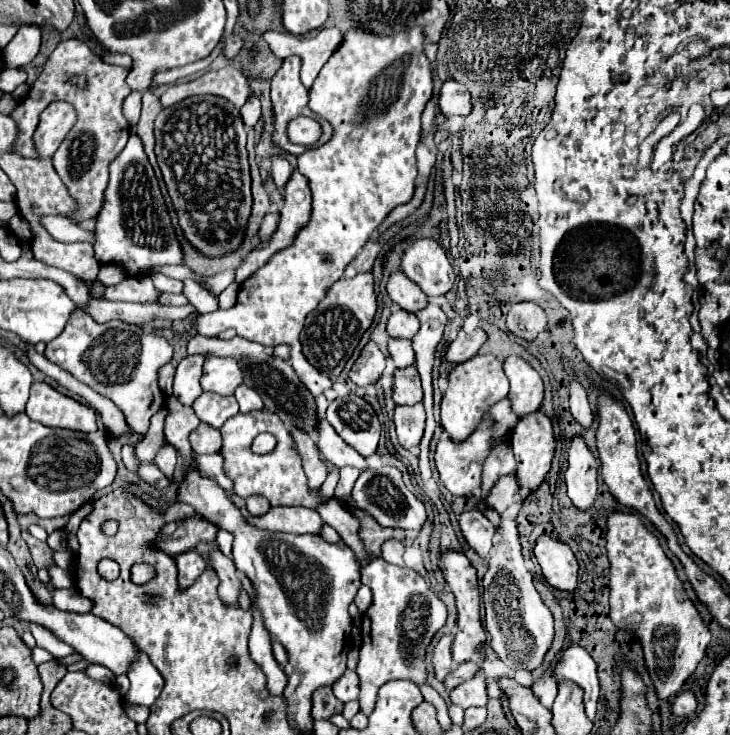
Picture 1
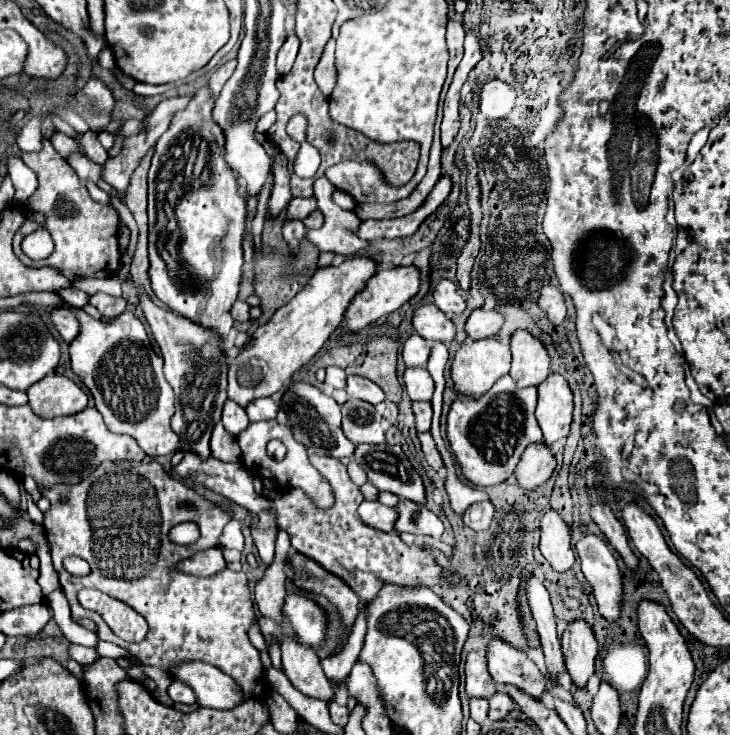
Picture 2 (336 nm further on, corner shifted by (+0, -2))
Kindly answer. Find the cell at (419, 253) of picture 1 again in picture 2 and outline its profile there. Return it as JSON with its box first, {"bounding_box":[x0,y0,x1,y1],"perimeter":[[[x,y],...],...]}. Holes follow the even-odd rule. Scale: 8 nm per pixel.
{"bounding_box":[432,279,466,313],"perimeter":[[[448,279],[440,281],[434,289],[432,289],[432,297],[434,297],[434,303],[440,311],[444,313],[462,313],[466,303],[464,299],[456,293],[456,285]]]}

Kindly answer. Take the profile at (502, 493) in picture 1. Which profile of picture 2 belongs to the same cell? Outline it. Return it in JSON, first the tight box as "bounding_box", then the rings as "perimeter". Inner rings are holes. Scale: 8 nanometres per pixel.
{"bounding_box":[514,443,556,489],"perimeter":[[[532,443],[520,457],[514,475],[522,489],[534,489],[550,479],[554,467],[556,459],[552,451],[544,443]]]}

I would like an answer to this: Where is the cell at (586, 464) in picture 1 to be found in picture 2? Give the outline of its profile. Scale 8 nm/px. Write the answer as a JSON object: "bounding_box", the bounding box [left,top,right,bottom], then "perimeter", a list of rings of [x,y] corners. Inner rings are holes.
{"bounding_box":[576,535,622,619],"perimeter":[[[584,535],[576,543],[576,553],[582,559],[582,573],[594,589],[600,613],[606,619],[618,619],[622,601],[622,579],[608,545],[598,535]]]}

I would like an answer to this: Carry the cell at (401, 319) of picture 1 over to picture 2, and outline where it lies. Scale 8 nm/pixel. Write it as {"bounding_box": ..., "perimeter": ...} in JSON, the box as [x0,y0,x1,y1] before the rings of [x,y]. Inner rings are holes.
{"bounding_box":[402,333,430,367],"perimeter":[[[412,333],[402,347],[402,357],[406,367],[426,367],[430,355],[430,343],[426,339],[422,339],[420,335]]]}

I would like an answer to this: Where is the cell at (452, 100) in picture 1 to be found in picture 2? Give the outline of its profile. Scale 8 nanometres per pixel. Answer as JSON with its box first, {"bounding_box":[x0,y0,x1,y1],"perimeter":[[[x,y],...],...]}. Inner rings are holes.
{"bounding_box":[478,79,516,119],"perimeter":[[[492,79],[480,87],[478,111],[486,119],[502,119],[512,111],[514,99],[516,99],[516,93],[510,85],[498,79]]]}

